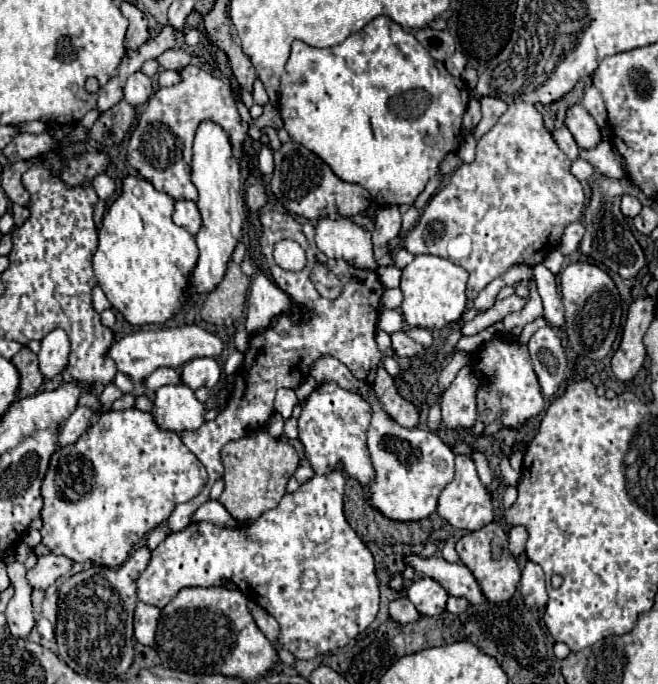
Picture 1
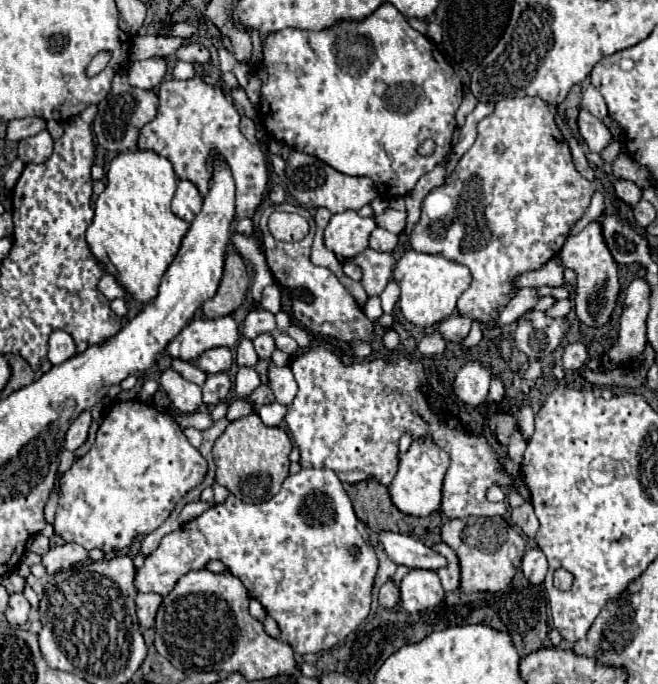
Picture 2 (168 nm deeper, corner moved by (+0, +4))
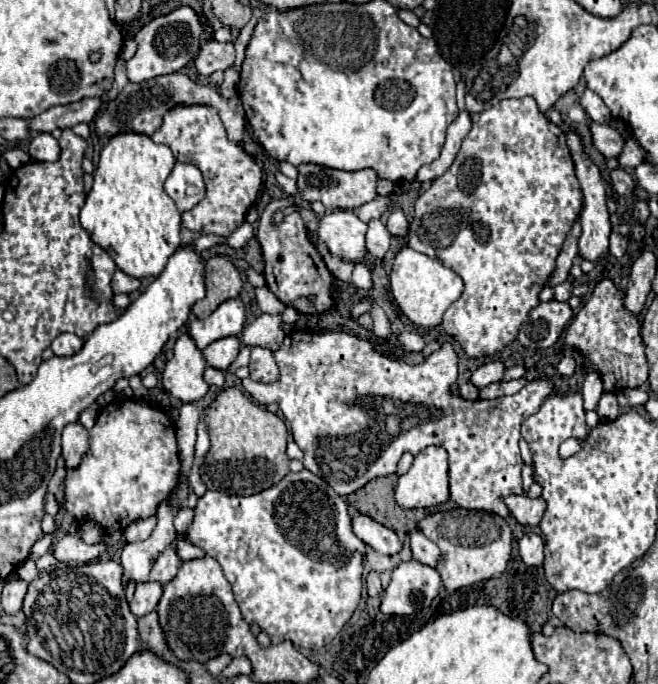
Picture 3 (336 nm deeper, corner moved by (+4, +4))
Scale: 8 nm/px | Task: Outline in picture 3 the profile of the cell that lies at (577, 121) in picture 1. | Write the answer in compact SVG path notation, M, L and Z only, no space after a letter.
M590 122L590 134L592 134L594 146L600 154L604 154L606 158L616 158L620 154L624 140L614 128L610 128L608 124Z

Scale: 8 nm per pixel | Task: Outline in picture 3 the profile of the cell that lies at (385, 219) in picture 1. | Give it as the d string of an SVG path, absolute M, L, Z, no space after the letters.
M390 210L386 216L386 228L392 236L404 236L408 232L408 220L402 210Z

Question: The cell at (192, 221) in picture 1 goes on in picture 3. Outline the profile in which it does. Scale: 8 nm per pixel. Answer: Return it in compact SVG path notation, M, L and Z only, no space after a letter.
M182 162L174 164L172 174L164 182L164 190L176 202L180 214L192 210L206 194L200 170L194 164L182 164Z

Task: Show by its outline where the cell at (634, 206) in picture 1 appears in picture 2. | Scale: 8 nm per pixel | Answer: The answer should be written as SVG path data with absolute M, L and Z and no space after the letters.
M618 180L614 184L614 188L616 188L616 196L622 198L630 206L636 206L638 200L642 198L642 190L634 182L630 182L630 180Z

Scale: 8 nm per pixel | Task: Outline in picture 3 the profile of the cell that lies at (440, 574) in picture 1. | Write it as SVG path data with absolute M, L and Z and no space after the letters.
M354 516L352 518L352 528L354 534L364 540L368 546L372 546L376 552L384 554L384 556L392 556L398 554L398 550L402 550L402 542L398 538L398 534L390 528L384 528L382 524L374 522L370 516Z

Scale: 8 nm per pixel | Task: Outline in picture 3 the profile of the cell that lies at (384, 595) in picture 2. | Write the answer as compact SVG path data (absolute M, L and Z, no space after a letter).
M370 572L366 578L366 586L368 586L368 594L370 596L380 596L382 594L382 584L380 584L380 576L376 572Z

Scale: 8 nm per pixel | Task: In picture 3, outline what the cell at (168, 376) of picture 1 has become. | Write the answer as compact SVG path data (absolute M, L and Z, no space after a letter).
M208 366L206 372L204 372L204 380L206 380L206 384L212 384L212 386L222 388L222 386L224 386L224 372Z

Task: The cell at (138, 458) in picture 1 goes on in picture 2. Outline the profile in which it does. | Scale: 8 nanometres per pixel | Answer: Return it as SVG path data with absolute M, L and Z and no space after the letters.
M142 400L118 402L102 420L96 440L86 456L78 458L62 476L60 498L56 508L54 532L66 542L78 542L86 550L100 548L104 552L126 548L136 536L154 532L174 510L178 500L202 482L206 474L206 460L186 440L180 426L166 412L158 412Z

